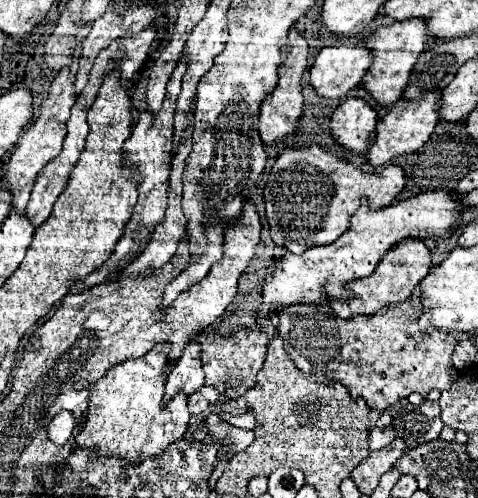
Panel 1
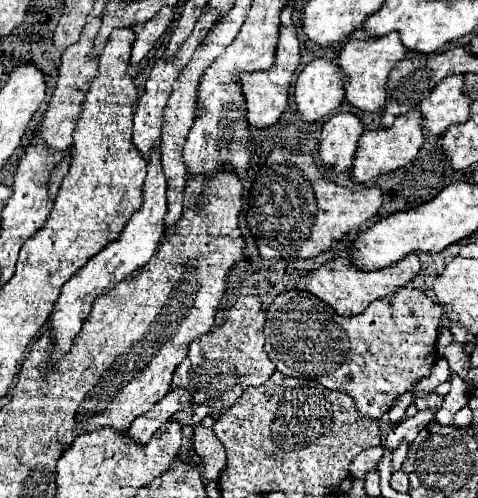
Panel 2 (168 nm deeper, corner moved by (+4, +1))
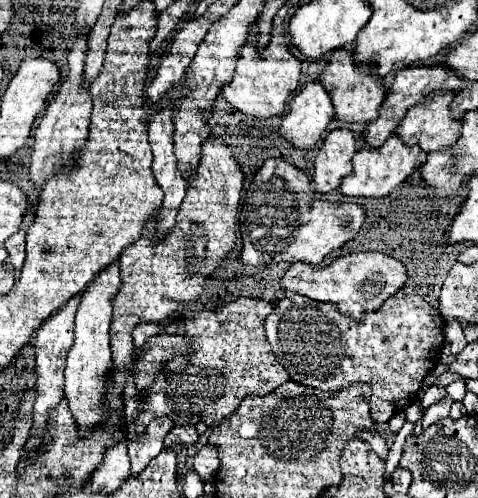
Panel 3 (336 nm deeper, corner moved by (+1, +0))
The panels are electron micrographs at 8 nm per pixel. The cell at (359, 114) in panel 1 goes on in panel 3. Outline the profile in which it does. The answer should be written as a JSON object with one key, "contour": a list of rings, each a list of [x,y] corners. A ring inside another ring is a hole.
{"contour":[[[333,130],[319,148],[313,170],[313,186],[327,194],[337,190],[341,180],[351,174],[351,158],[355,154],[355,138],[349,130]]]}

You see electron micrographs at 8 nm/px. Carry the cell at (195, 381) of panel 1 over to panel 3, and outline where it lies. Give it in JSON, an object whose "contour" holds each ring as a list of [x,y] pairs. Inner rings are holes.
{"contour":[[[163,416],[159,420],[153,420],[145,434],[129,440],[127,448],[129,448],[129,456],[131,456],[131,472],[135,476],[139,476],[143,472],[143,468],[147,468],[147,464],[163,450],[163,438],[165,434],[173,428],[173,422],[169,416]]]}

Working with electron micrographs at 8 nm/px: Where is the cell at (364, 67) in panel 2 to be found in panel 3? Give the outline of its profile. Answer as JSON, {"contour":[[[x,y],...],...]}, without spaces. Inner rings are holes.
{"contour":[[[341,48],[341,50],[335,50],[329,56],[327,68],[321,74],[321,82],[323,82],[325,90],[327,90],[327,94],[331,96],[337,120],[361,122],[361,124],[367,124],[367,122],[375,120],[377,110],[379,110],[379,106],[383,104],[383,98],[385,98],[385,88],[381,84],[381,78],[371,74],[371,68],[363,70],[363,68],[355,66],[353,54],[349,50]]]}

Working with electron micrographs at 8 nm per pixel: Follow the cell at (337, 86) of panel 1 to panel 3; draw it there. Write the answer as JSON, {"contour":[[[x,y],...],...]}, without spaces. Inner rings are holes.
{"contour":[[[319,82],[307,84],[289,104],[279,134],[299,150],[311,150],[333,120],[333,104]]]}

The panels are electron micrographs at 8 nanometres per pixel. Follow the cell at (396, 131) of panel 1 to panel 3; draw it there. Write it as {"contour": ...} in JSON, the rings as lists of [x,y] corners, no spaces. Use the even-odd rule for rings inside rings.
{"contour":[[[391,136],[381,148],[371,150],[363,148],[353,156],[353,174],[345,176],[345,180],[339,186],[339,192],[343,196],[359,196],[359,198],[385,198],[391,194],[405,178],[409,178],[415,172],[417,166],[417,156],[419,156],[417,146],[405,146],[397,136]]]}

